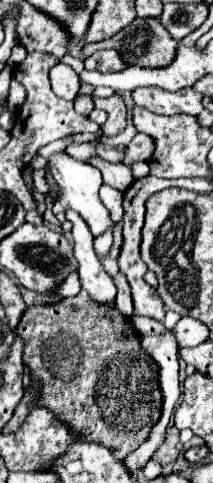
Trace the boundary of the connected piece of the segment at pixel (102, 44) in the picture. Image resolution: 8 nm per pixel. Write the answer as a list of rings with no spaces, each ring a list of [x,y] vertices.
[[[136,19],[116,37],[86,45],[84,53],[92,55],[98,49],[116,49],[128,65],[164,67],[176,55],[176,39],[158,19]]]

